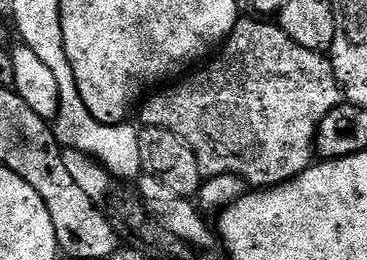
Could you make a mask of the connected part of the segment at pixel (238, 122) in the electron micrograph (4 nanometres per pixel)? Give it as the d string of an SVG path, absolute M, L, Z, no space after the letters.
M252 18L246 19L245 22L244 19L237 21L236 27L228 35L219 53L207 64L204 64L209 64L209 66L204 66L201 70L196 71L193 69L191 73L181 77L175 84L165 85L163 88L157 89L151 96L145 97L139 107L139 110L141 109L139 125L141 127L153 126L154 128L169 129L175 136L180 137L193 150L194 156L197 157L198 168L205 179L222 176L223 174L237 174L249 187L267 188L269 186L280 186L284 182L290 181L291 178L296 178L302 172L306 172L309 166L313 165L314 155L316 154L316 133L324 117L335 106L341 105L342 91L331 61L321 51L302 48L302 44L290 40L290 36L286 36L286 32L280 29L279 25L272 23L271 26L268 23L271 21Z

